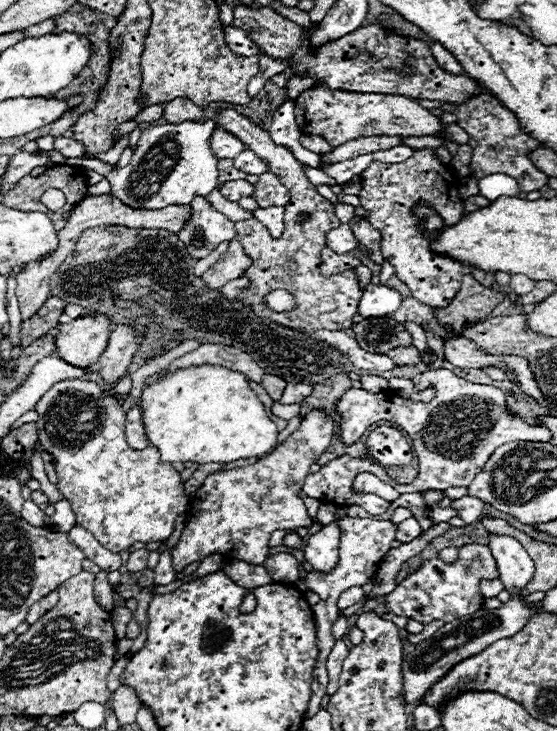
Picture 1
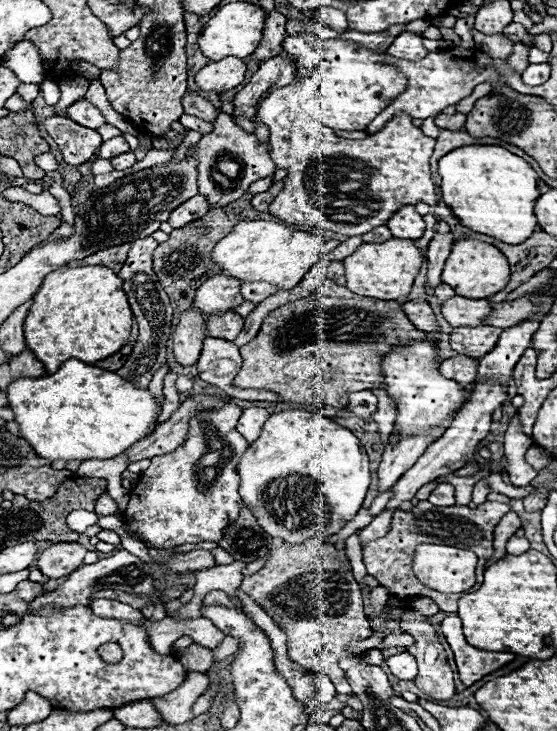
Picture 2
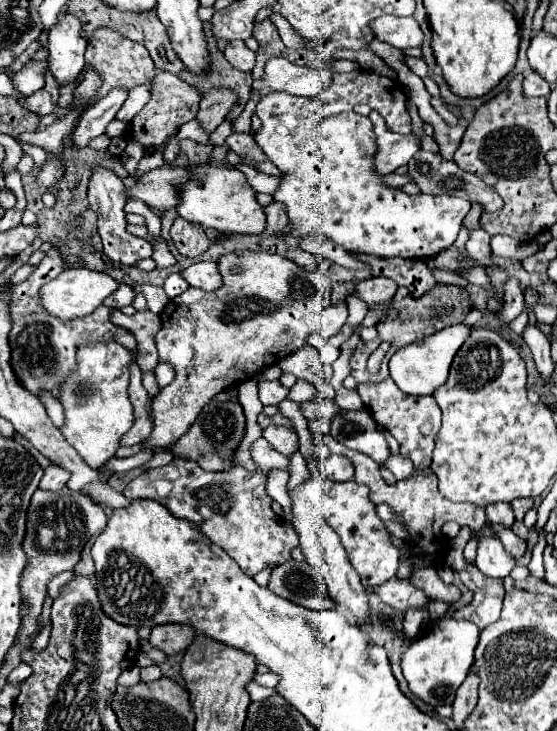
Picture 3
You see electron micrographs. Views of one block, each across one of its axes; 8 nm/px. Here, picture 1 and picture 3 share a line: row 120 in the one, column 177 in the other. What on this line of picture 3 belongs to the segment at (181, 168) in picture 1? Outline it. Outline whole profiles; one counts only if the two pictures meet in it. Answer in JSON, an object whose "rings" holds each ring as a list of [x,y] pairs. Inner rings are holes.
{"rings":[[[186,164],[186,170],[190,172],[188,182],[176,186],[178,198],[180,198],[180,202],[176,206],[178,216],[182,216],[184,220],[188,220],[192,224],[200,224],[202,228],[212,228],[212,230],[218,230],[218,232],[224,232],[224,234],[260,234],[266,228],[264,208],[256,202],[254,190],[240,170],[236,170],[236,168],[216,168],[212,164]]]}

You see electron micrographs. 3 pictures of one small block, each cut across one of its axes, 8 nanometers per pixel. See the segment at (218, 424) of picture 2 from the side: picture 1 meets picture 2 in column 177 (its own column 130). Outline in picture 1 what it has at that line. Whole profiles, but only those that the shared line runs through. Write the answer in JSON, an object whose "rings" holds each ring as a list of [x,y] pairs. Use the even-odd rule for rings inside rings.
{"rings":[[[62,380],[56,382],[36,402],[34,410],[40,414],[38,440],[40,446],[54,456],[54,468],[58,474],[58,490],[70,502],[76,524],[88,528],[110,552],[124,552],[134,542],[158,542],[170,538],[174,532],[174,520],[186,512],[188,496],[180,482],[180,474],[168,462],[160,462],[160,452],[154,446],[144,450],[132,450],[124,436],[124,410],[112,396],[102,396],[102,388],[86,380]]]}

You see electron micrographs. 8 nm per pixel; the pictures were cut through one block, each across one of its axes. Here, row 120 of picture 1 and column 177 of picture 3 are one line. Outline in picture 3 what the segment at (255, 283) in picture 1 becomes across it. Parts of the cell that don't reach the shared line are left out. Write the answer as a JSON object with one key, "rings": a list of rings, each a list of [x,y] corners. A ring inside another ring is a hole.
{"rings":[[[180,218],[174,220],[170,228],[170,238],[176,250],[186,258],[196,258],[202,252],[206,252],[210,246],[210,238],[200,226],[188,224],[188,220],[180,220]]]}

